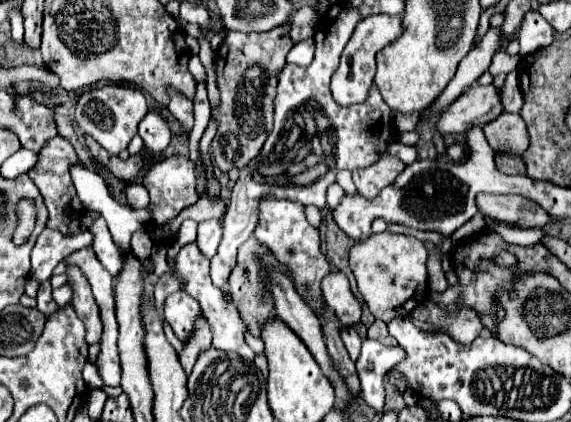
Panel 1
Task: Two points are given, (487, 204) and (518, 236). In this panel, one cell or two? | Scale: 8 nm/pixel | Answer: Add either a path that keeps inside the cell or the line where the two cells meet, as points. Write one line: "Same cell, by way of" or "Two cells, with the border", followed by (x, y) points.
Two cells, with the border (488, 224), (491, 224), (493, 222), (497, 222), (498, 224), (506, 223), (510, 226), (520, 227), (526, 230), (541, 230)

